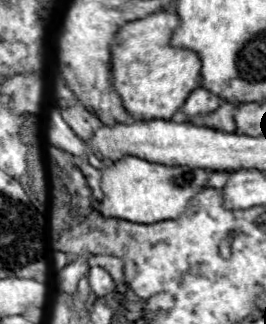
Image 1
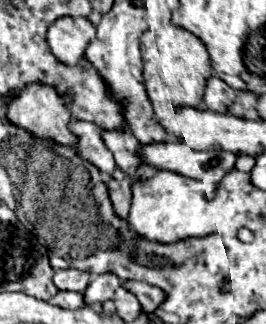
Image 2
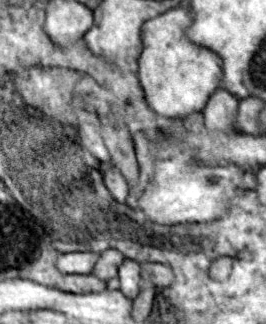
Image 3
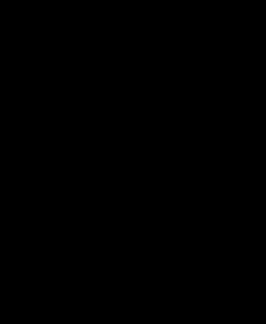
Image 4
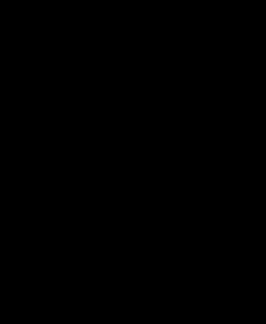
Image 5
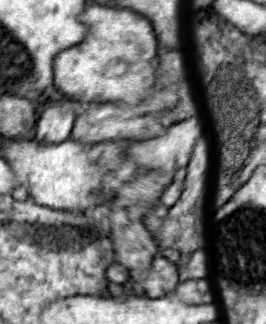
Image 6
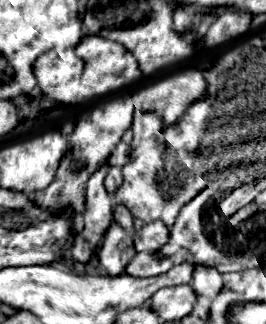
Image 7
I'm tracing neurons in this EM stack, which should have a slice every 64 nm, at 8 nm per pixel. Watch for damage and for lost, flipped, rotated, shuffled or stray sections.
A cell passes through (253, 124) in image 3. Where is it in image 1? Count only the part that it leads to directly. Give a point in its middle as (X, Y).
(221, 120)

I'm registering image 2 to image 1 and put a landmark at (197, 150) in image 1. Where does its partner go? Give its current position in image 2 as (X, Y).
(225, 136)

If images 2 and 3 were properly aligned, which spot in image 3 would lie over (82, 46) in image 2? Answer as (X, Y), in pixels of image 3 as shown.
(79, 33)

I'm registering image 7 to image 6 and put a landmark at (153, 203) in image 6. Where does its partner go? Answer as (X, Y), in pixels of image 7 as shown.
(109, 162)

